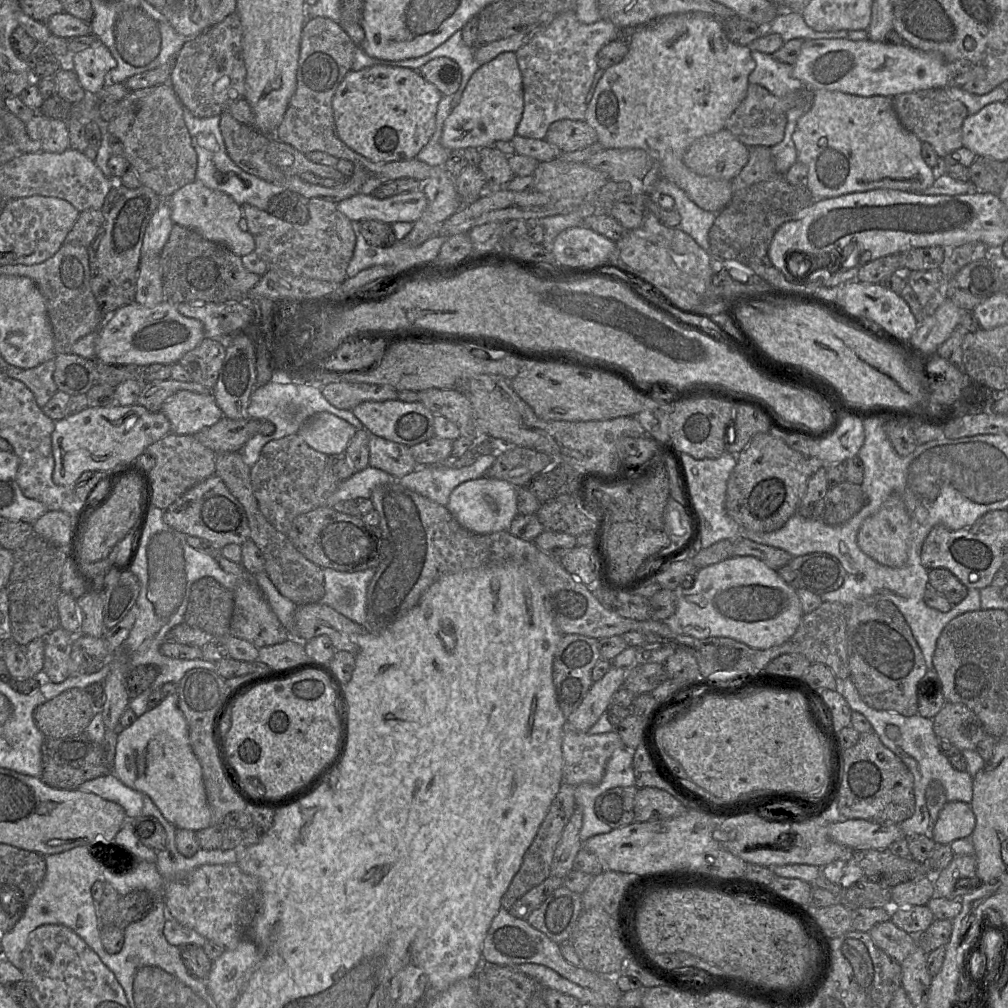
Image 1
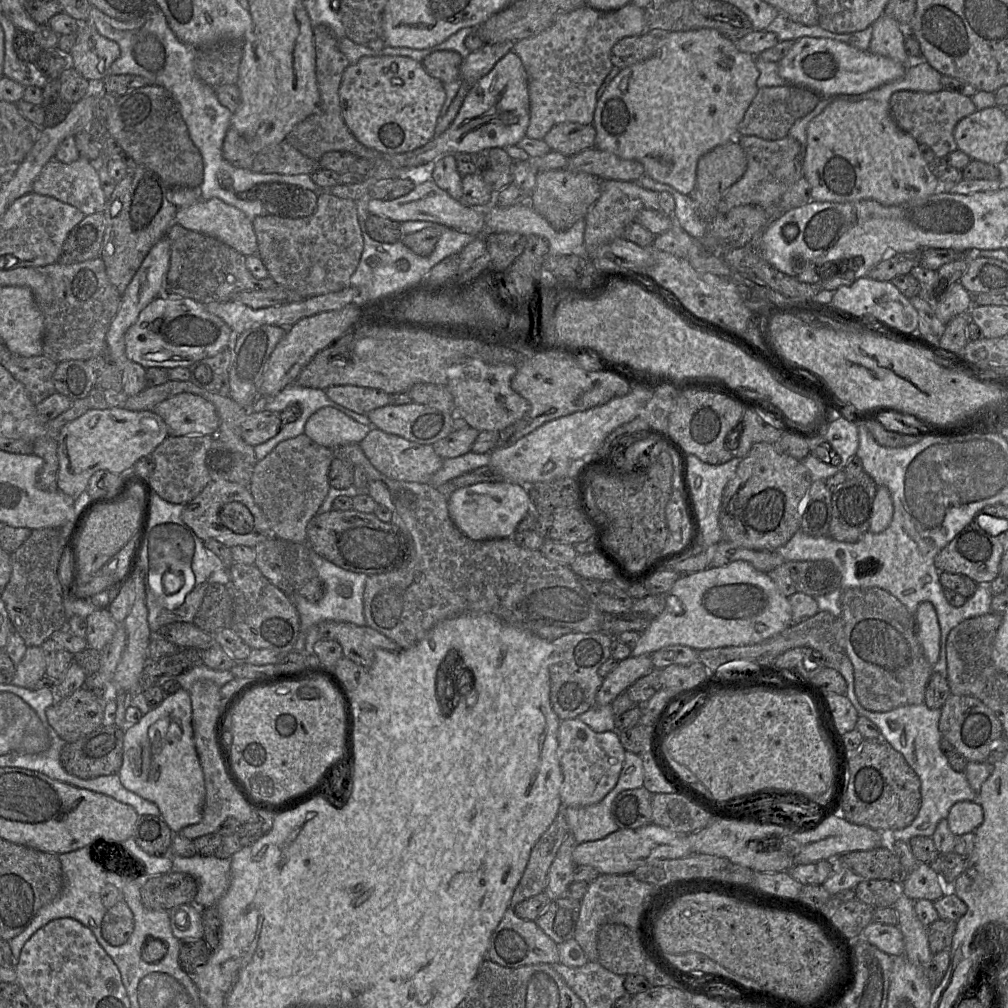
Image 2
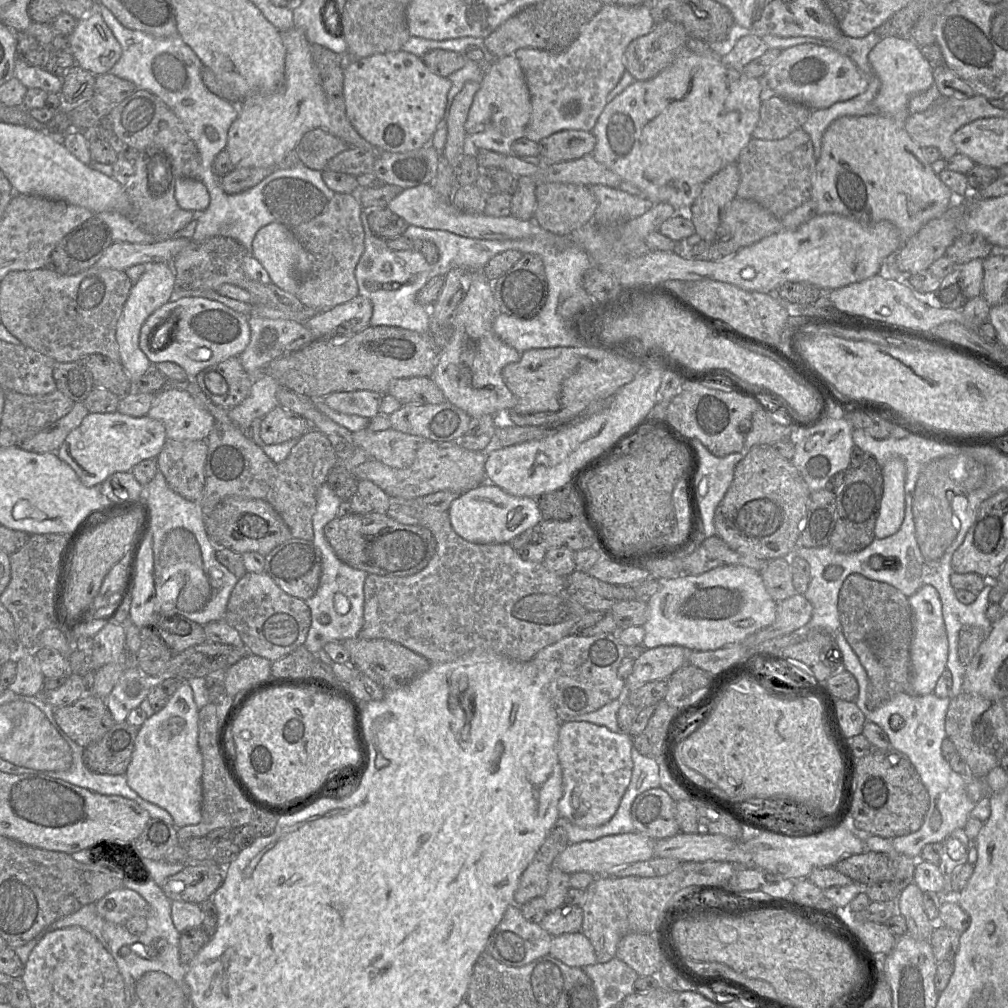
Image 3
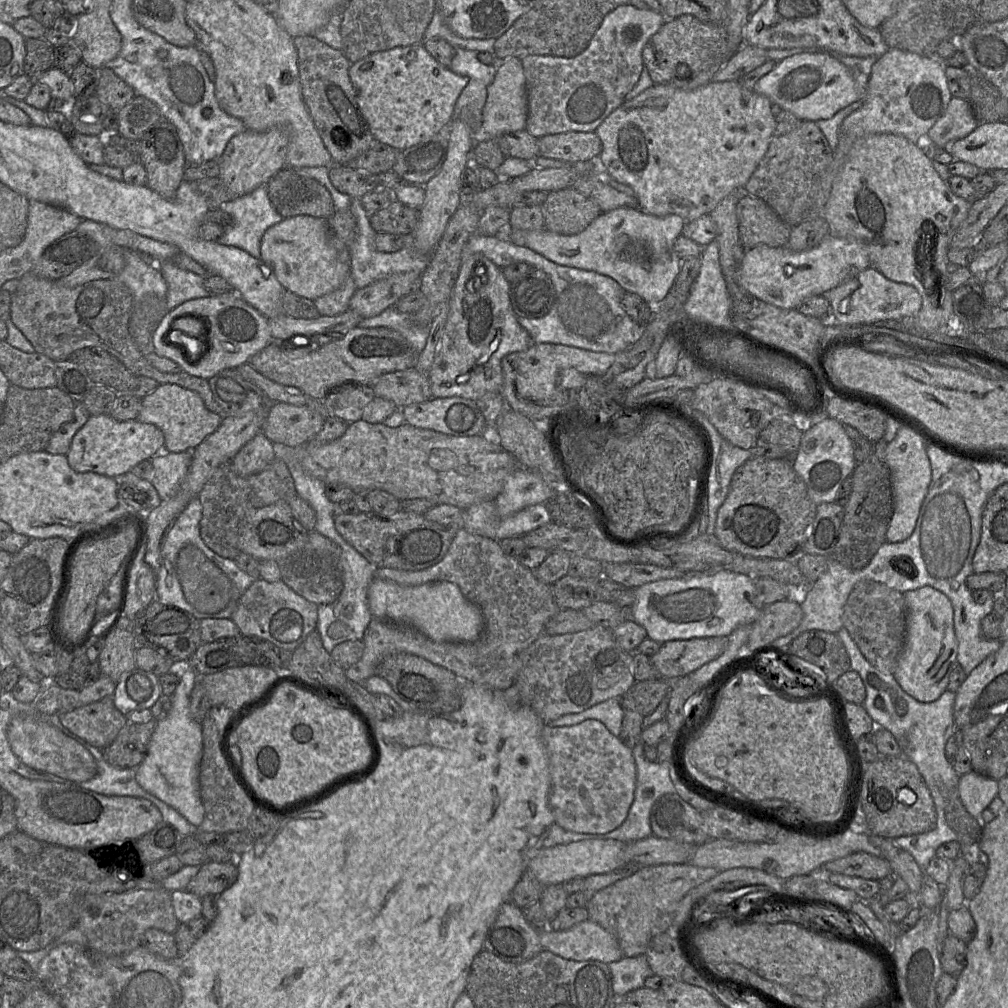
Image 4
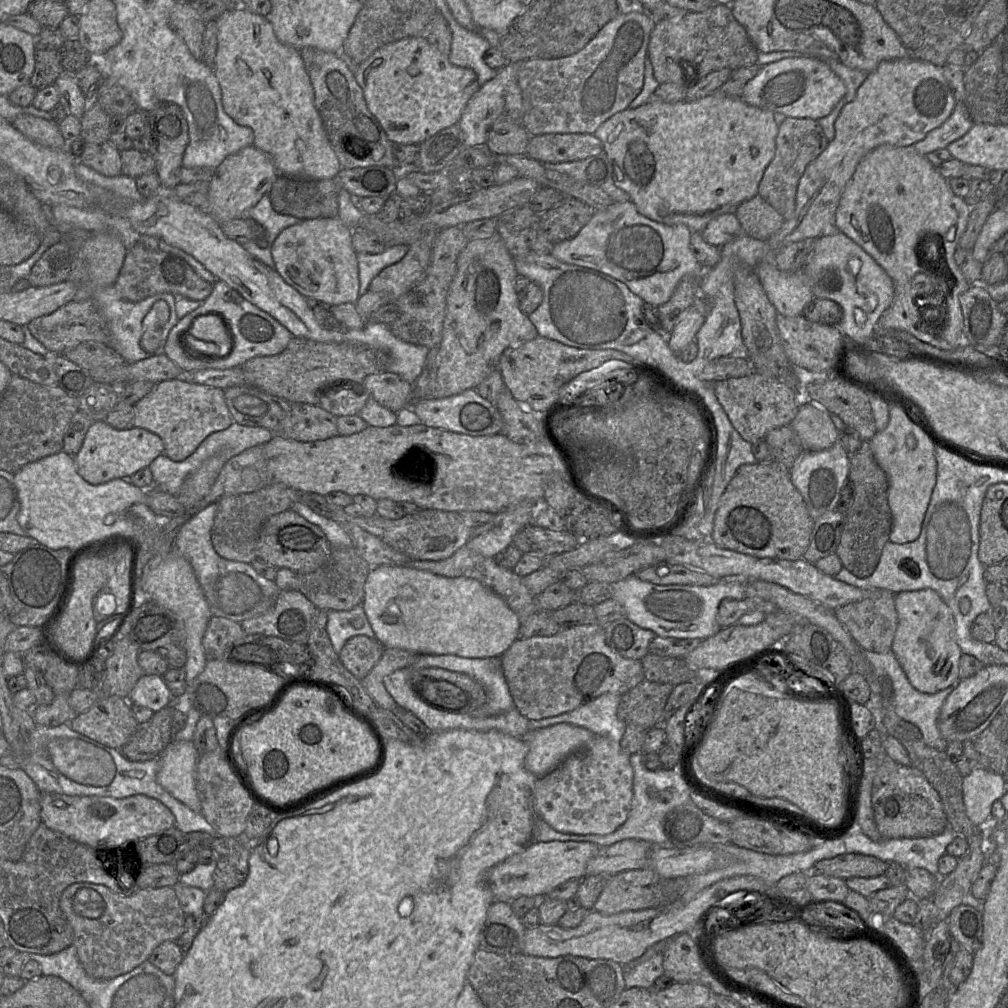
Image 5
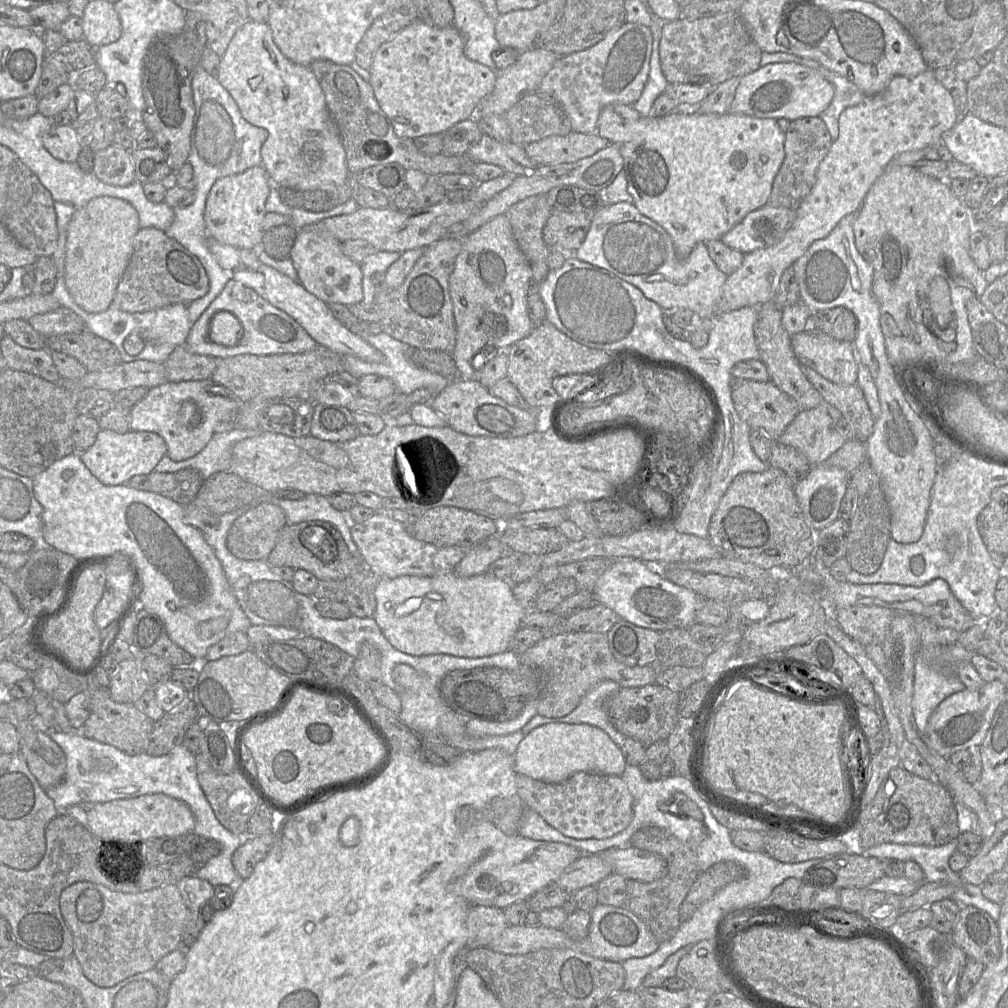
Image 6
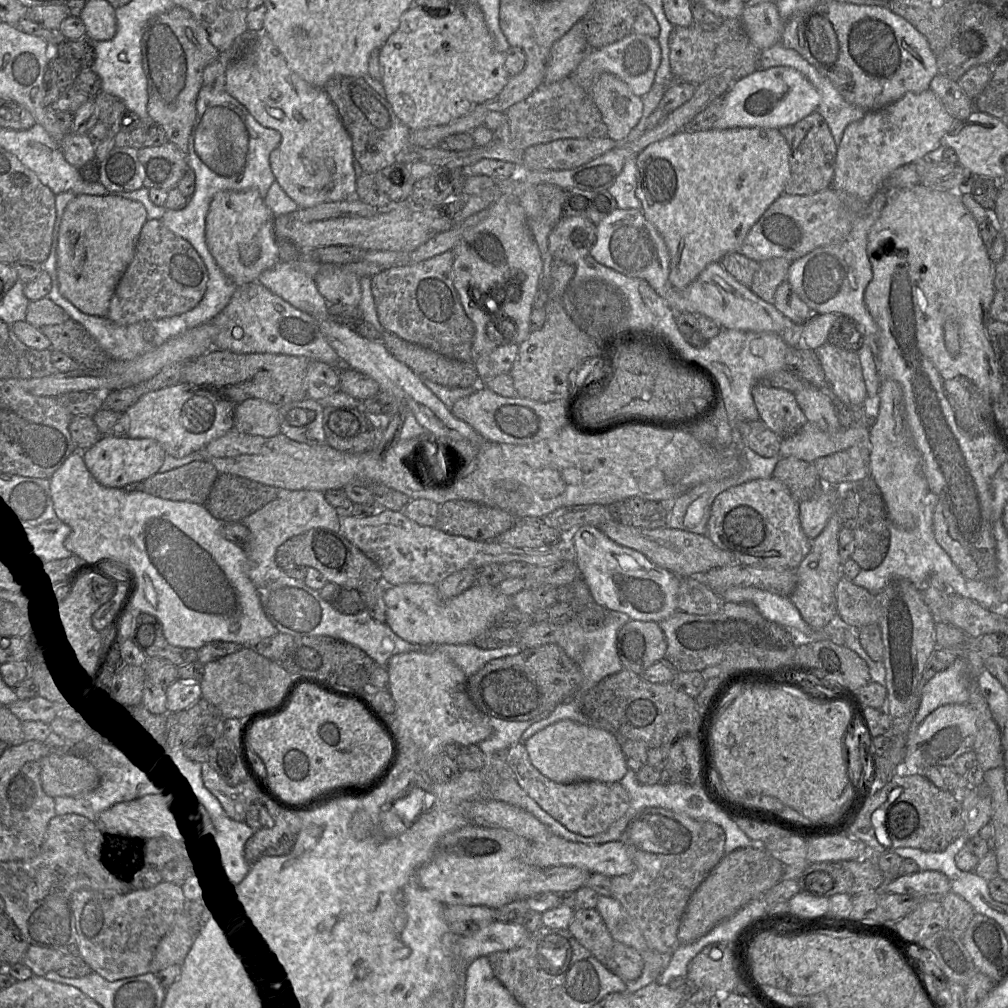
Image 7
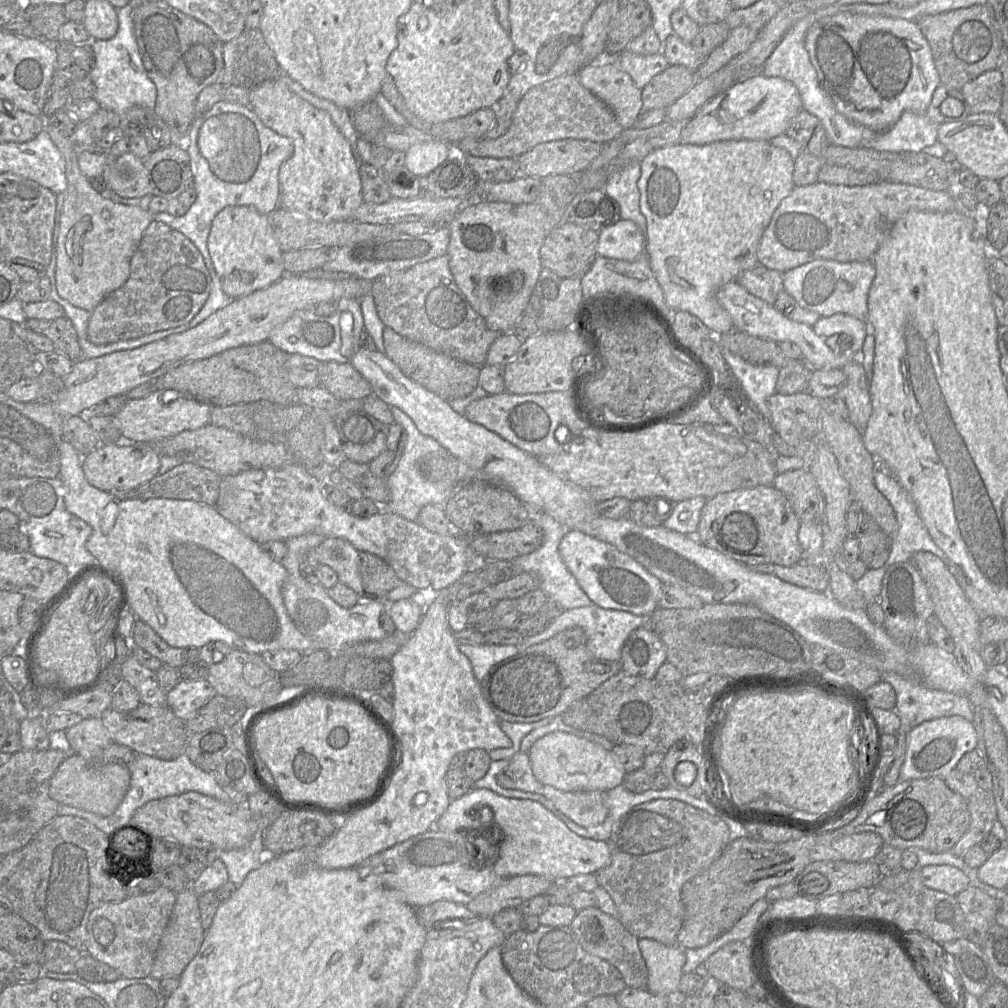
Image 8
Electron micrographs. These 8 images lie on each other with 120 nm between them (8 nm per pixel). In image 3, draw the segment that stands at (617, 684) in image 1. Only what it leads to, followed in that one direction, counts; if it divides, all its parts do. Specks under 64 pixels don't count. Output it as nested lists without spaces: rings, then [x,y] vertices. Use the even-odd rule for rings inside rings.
[[[659,646],[646,649],[635,661],[625,679],[630,692],[648,682],[667,680],[675,671],[688,663],[688,650],[681,646]]]

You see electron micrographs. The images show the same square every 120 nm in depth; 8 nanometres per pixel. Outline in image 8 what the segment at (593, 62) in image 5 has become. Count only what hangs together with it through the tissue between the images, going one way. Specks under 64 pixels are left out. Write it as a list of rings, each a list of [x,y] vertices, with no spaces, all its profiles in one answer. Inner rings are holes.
[[[625,50],[613,61],[633,79],[641,90],[658,74],[670,66],[663,53],[639,55]]]

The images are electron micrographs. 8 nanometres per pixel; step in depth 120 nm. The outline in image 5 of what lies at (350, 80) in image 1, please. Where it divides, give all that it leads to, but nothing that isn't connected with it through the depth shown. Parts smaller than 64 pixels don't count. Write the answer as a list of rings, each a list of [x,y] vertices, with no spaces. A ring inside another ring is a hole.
[[[422,36],[406,37],[380,47],[358,65],[354,76],[363,90],[368,109],[388,138],[399,145],[420,145],[439,131],[457,124],[468,101],[481,87],[473,69],[453,65],[449,54],[440,52]]]

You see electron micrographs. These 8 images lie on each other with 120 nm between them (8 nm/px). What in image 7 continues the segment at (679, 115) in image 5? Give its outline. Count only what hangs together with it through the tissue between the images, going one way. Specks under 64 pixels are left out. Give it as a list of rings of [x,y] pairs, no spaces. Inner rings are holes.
[[[608,72],[602,73],[597,78],[590,93],[602,114],[603,121],[607,125],[608,136],[612,140],[615,140],[617,144],[618,142],[626,140],[642,117],[642,97],[636,95],[629,85],[619,77]],[[738,127],[724,130],[712,128],[710,130],[696,132],[680,130],[671,136],[651,143],[638,154],[636,196],[641,202],[641,211],[645,218],[657,228],[667,245],[670,254],[669,280],[673,287],[679,290],[687,288],[709,264],[720,262],[729,252],[740,251],[747,234],[754,224],[761,218],[772,203],[784,193],[791,176],[790,154],[791,147],[778,129],[759,127]]]

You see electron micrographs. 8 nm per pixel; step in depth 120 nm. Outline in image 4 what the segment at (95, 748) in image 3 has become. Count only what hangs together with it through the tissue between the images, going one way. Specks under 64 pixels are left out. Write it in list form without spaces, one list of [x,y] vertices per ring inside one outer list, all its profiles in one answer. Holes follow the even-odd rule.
[[[154,718],[145,723],[128,722],[114,741],[103,749],[106,762],[121,769],[137,768],[147,754],[157,722]]]

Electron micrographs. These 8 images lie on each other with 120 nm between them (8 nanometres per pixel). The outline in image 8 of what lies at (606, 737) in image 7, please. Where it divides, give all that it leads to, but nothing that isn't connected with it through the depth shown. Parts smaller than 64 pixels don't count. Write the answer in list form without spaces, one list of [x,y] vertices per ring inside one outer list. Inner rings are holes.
[[[564,732],[550,733],[537,740],[530,748],[528,757],[539,782],[564,792],[605,792],[621,785],[626,775],[611,751],[583,737]]]

